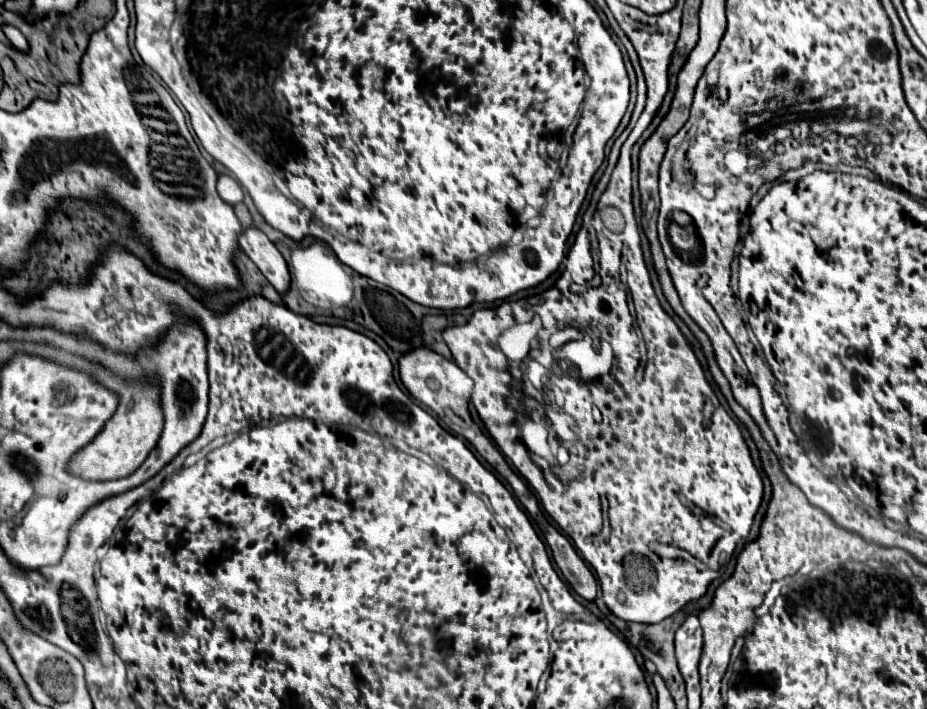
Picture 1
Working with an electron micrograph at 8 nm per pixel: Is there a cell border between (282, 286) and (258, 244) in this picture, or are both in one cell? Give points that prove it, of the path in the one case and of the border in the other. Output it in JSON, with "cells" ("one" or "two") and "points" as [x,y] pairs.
{"cells":"one","points":[[278,275]]}

